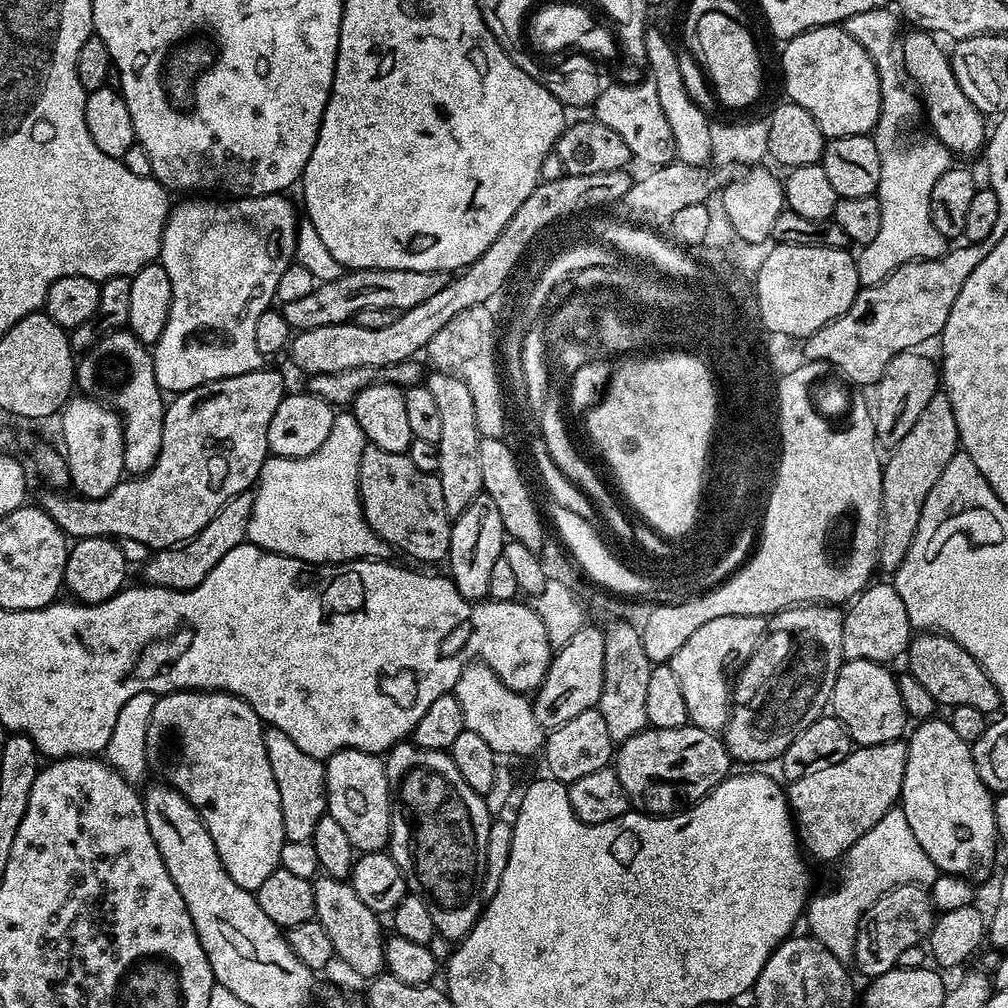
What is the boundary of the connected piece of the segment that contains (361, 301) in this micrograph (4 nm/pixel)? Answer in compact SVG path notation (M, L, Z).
M357 268L344 270L338 278L317 283L316 289L298 302L286 302L282 311L286 322L297 332L314 330L315 327L331 324L347 324L355 321L362 310L386 310L391 308L399 314L419 306L426 298L434 298L448 285L446 272L430 270L390 270L389 268Z

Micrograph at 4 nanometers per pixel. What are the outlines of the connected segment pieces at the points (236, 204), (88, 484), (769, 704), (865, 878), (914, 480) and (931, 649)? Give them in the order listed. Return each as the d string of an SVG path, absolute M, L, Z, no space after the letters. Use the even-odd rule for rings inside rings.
M277 194L275 196L241 196L239 198L224 198L228 200L208 200L212 198L188 198L185 204L180 204L171 209L168 213L168 221L162 234L162 246L158 262L170 274L170 290L172 291L172 305L166 322L166 330L162 330L162 338L151 349L152 361L154 362L154 378L158 386L165 393L179 394L186 390L194 390L203 384L209 384L222 378L230 378L247 372L258 372L262 368L262 357L258 354L258 346L254 343L254 330L258 318L273 307L276 300L278 282L285 272L286 266L294 263L296 255L296 230L298 219L292 204L287 200L287 195Z
M76 394L64 405L58 416L59 420L60 436L64 439L62 451L64 459L68 462L68 479L71 487L81 497L90 500L97 500L106 494L110 494L110 490L114 490L114 486L120 483L122 477L125 475L124 426L121 417L109 405L100 403L99 400L93 398L91 395Z
M802 604L794 608L786 608L782 612L776 613L767 621L764 638L760 645L754 650L754 654L749 658L744 667L740 669L734 680L732 689L732 711L728 713L728 725L724 727L722 739L728 747L728 754L733 761L744 763L744 766L752 766L748 764L764 764L767 760L772 762L779 761L785 750L790 746L790 742L794 742L794 738L798 738L798 734L802 734L802 730L806 730L806 726L810 726L810 722L814 722L822 715L825 715L826 709L829 707L832 699L832 691L834 690L834 682L840 673L840 665L844 663L843 654L843 620L845 613L836 606L825 606L822 604Z
M894 807L843 857L844 869L840 872L840 885L833 892L820 892L811 897L806 905L807 931L811 937L816 939L830 950L834 957L838 958L844 965L851 965L856 959L854 954L854 942L858 934L858 922L878 898L882 898L890 890L907 884L932 885L937 878L938 870L934 862L930 862L930 854L918 846L918 838L914 838L914 830L910 830L910 822L906 822L906 814L900 807Z
M937 390L934 398L926 402L918 422L910 434L887 453L882 467L882 518L880 519L880 549L878 564L888 574L895 573L906 558L914 538L918 534L918 522L922 518L922 506L926 506L926 494L934 490L934 482L942 478L946 462L954 458L960 448L958 422L954 422L954 406L943 390Z
M924 630L913 635L906 651L908 658L907 671L936 699L937 705L975 706L985 714L996 714L1001 711L1000 695L994 682L982 670L982 666L958 642L954 642L942 632ZM996 712L996 713L992 713Z

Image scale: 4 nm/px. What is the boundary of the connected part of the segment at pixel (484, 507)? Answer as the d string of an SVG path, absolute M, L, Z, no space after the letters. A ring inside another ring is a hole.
M481 495L462 510L460 516L452 521L452 533L450 534L450 546L448 547L447 567L452 567L450 579L462 594L462 598L470 601L485 599L490 590L490 569L494 562L504 554L506 533L502 526L502 513L498 511L498 505L494 498Z

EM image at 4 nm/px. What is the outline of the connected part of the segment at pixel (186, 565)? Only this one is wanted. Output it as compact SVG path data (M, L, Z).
M249 490L238 494L230 502L222 506L222 510L202 529L194 538L178 544L174 548L162 548L153 551L142 565L142 571L149 585L157 588L173 588L179 592L188 592L194 586L198 586L234 550L238 545L245 543L248 538L248 523L250 514L254 510L255 491Z

